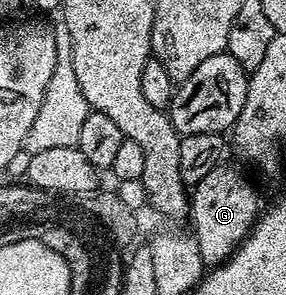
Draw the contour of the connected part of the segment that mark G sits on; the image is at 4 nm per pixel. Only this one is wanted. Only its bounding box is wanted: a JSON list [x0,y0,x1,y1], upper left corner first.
[190,162,262,266]

